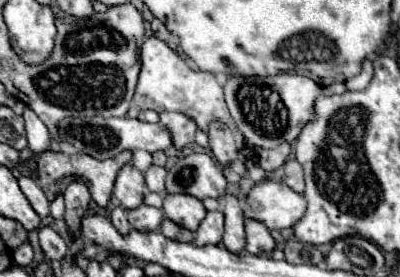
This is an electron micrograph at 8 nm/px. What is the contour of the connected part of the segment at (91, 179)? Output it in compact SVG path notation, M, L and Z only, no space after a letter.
M45 150L41 154L37 154L37 174L39 174L39 184L41 188L45 188L45 194L49 196L49 200L53 200L53 196L63 190L63 178L81 178L89 184L89 190L91 190L91 196L93 200L97 202L97 206L105 208L107 202L111 200L111 192L113 192L113 184L115 184L115 178L117 178L117 172L121 170L121 166L125 166L127 162L131 160L131 150L123 150L119 152L117 156L113 158L107 158L107 160L97 160L89 154L73 154L73 156L67 156L63 152L53 152L53 150Z

